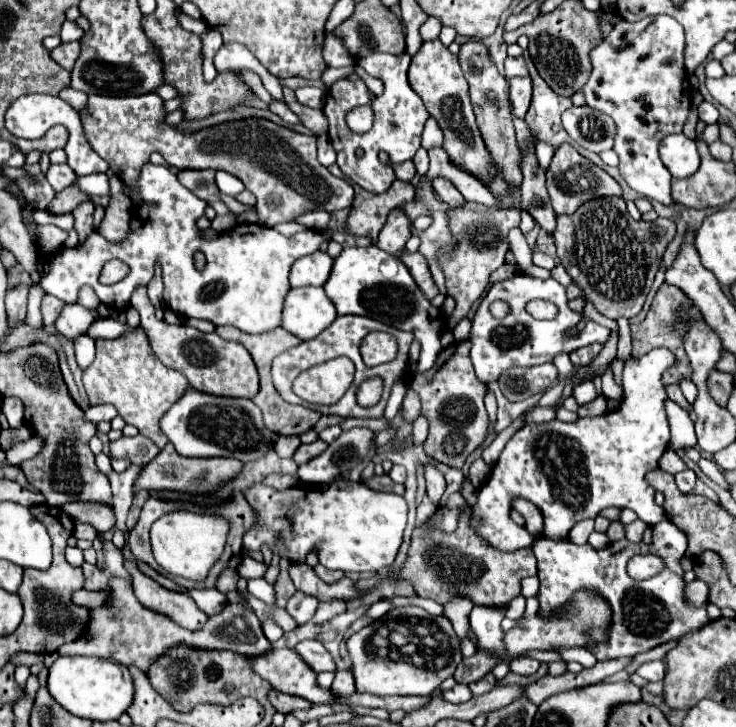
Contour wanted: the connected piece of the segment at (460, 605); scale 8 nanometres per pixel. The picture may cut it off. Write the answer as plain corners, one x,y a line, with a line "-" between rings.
455,596
451,598
449,602
445,602
443,610
445,610
445,616
453,622
453,628
457,632
459,638
467,638
467,630
469,630
469,612
473,608
473,602
469,602
467,598
461,598
461,596

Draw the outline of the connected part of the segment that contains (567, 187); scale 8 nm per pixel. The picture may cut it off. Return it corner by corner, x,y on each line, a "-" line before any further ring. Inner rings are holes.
561,144
551,160
551,166
547,168
547,188
553,202
553,208
557,214
575,214
575,210
593,200
593,198
605,198
605,196
623,196
623,188
613,180
605,170
589,162
585,156
581,156
571,144

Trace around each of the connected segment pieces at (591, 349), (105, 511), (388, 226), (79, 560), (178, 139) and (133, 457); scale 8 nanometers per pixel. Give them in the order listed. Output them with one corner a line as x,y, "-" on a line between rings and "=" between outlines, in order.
589,344
589,346
585,346
585,348
579,348
579,350
571,352
569,356
571,356
571,362
573,362
573,364
577,364
577,366
587,366
587,364
599,354
599,350
601,350
601,344
=
69,502
63,510
75,520
91,524
99,532
107,532
115,526
113,506
101,506
101,502
=
397,206
393,212
389,212
389,218
379,232
377,248
389,254
399,254
409,238
411,238
411,220
405,214
403,206
=
67,546
65,550
65,557
67,562
69,562
72,566
81,566
84,563
83,552
81,552
77,546
=
145,94
145,96
89,96
89,104
85,112
81,114
81,122
87,134
87,140
91,142
93,150
109,162
115,176
119,176
125,184
137,182
139,170
143,164
149,162
149,156
153,152
159,152
167,164
173,164
177,170
225,170
237,178
243,180
245,188
255,194
257,198
257,212
259,212
259,224
261,226
275,226
279,222
289,222
297,218
303,212
311,210
325,210
325,212
337,212
343,208
349,208
353,202
353,186
347,180
341,180
333,176
325,166
317,162
317,138
297,134
293,130
287,130
283,126
277,126
269,120
239,120
231,124
221,124
215,128
201,130
197,134
179,134
175,128
163,124
165,110
163,100
157,94
=
121,436
119,440
110,443
109,456
117,456
117,458
129,458
131,462
137,465
145,466
159,454
159,448
145,436
135,436
135,438
127,438

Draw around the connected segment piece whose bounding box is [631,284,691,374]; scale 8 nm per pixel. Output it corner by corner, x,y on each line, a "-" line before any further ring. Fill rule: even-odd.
661,284
661,288
659,288
657,294
655,294
655,300
653,300
653,304
651,304
651,310
649,310
647,318
645,318
641,324
631,326
631,334
633,334
633,356
635,356
635,358
641,358
641,356
645,356
649,350
667,348
667,350
671,350
671,352
675,354
675,358
677,358
677,362
679,362
679,364
675,364
675,366
671,366
671,368
675,368
677,374
687,374
687,372
691,372
691,370
687,370
689,358
687,358
687,354
685,354
685,350
683,350
683,342
681,342
681,330
683,330
683,326
679,324
677,314
675,314
675,310
677,310
679,306
687,306
687,304
691,304
691,302
689,302
689,298
687,298
679,288
669,286
669,284

